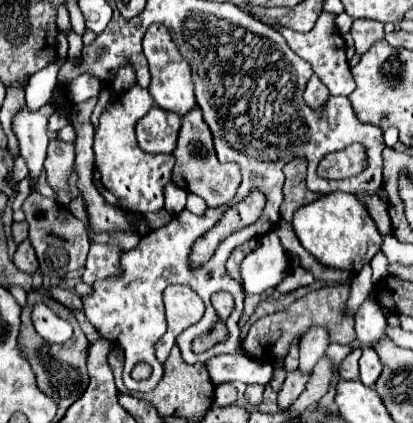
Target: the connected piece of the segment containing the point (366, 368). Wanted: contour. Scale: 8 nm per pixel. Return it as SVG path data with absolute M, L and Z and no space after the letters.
M365 347L359 359L359 381L367 387L375 387L375 381L379 379L379 375L381 375L379 355L371 347Z

